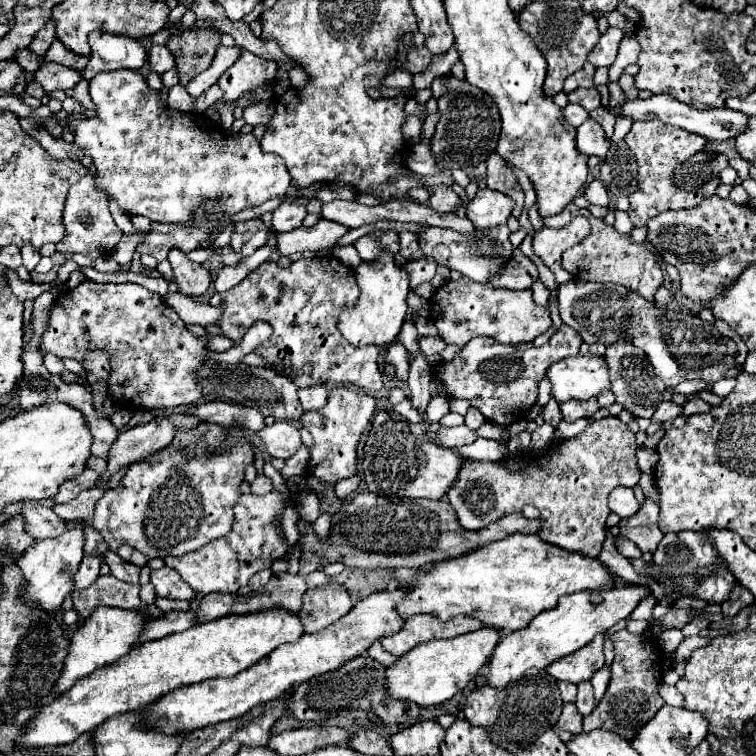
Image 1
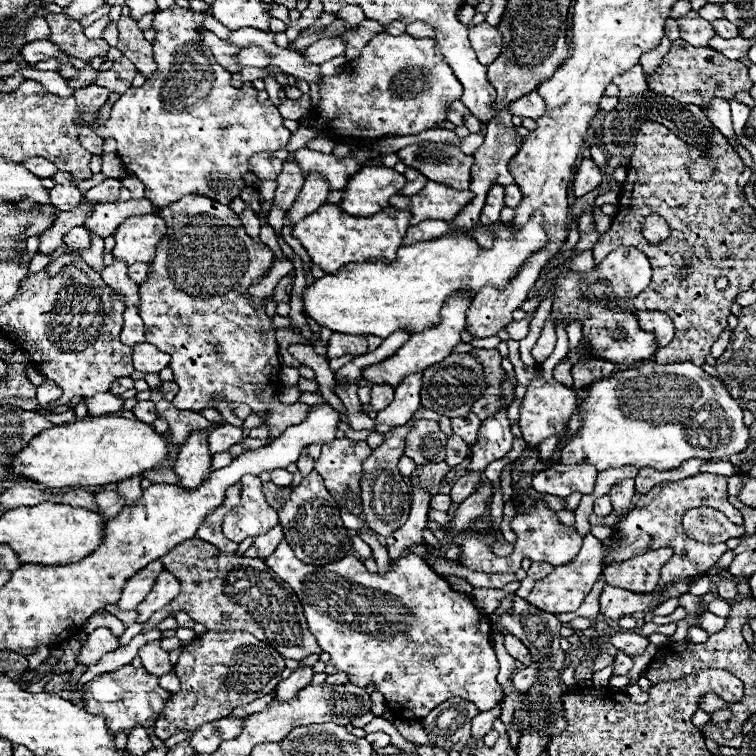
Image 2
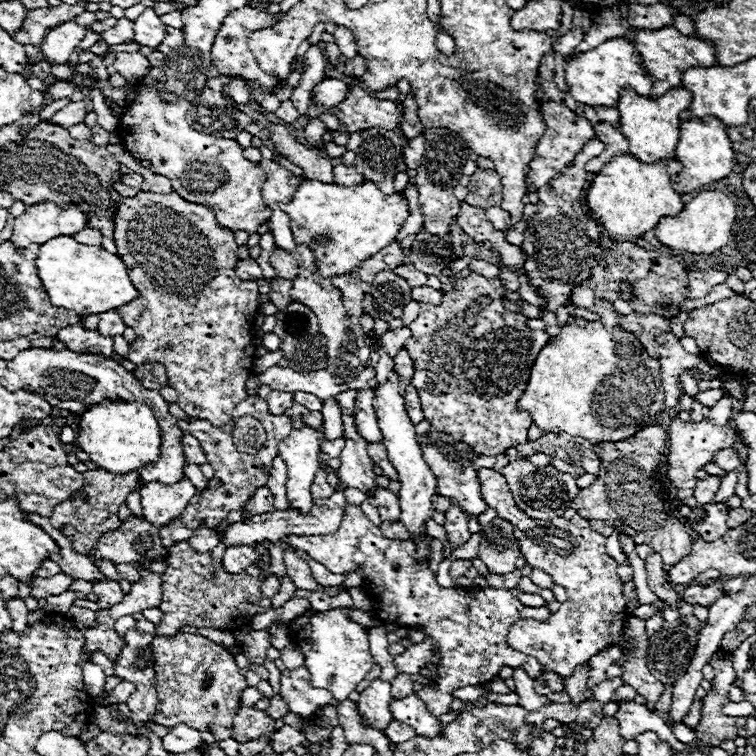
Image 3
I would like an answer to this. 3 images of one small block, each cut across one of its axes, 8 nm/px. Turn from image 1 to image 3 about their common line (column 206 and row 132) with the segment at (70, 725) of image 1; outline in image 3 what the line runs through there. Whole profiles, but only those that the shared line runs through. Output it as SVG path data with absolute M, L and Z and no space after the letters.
M624 88L620 92L620 100L616 104L620 112L620 132L626 136L630 144L630 154L642 162L656 162L656 160L674 160L676 146L680 140L680 118L678 114L686 110L692 102L692 94L686 88L672 88L664 96L652 100L638 96L632 88Z

